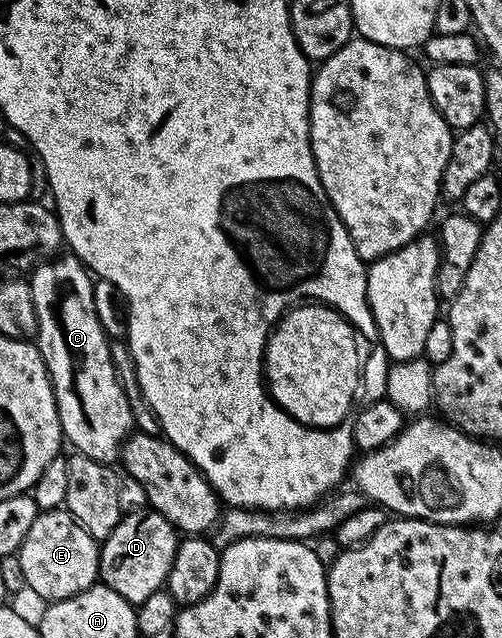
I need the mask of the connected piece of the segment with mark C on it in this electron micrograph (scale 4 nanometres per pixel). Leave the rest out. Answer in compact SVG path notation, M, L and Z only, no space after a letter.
M71 253L34 268L30 275L36 310L34 342L52 378L63 438L69 439L79 454L112 465L120 458L124 440L133 434L134 424L126 393L122 393L114 373L110 340L94 313L93 282L84 264Z

